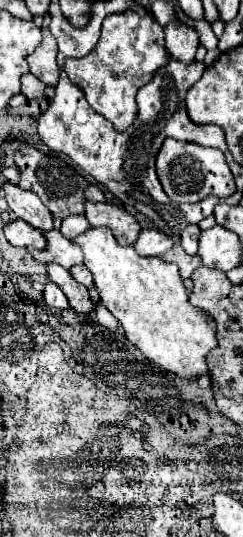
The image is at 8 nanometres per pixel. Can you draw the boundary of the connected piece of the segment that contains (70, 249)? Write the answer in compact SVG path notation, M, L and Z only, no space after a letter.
M50 230L50 232L44 232L44 238L48 242L48 246L44 250L34 250L32 256L38 260L38 262L56 262L64 268L72 268L76 264L82 264L82 250L80 246L72 244L68 238L64 238L60 234L60 230Z

